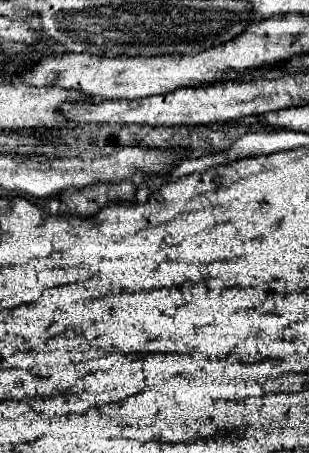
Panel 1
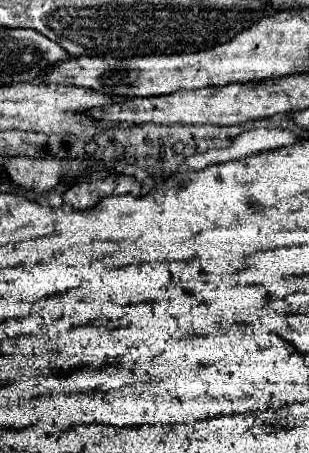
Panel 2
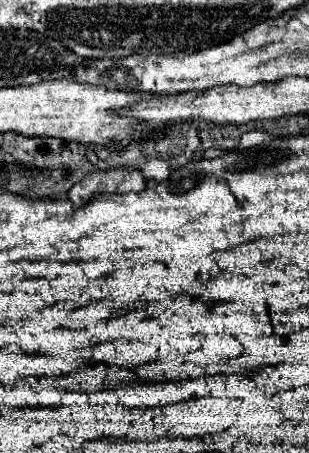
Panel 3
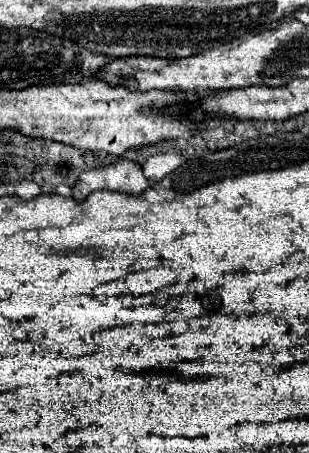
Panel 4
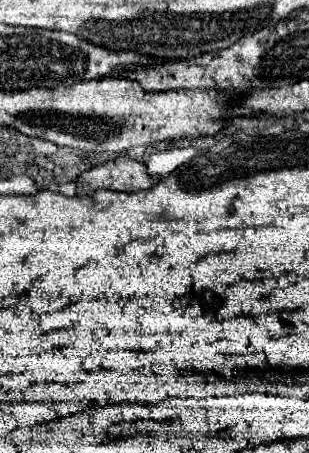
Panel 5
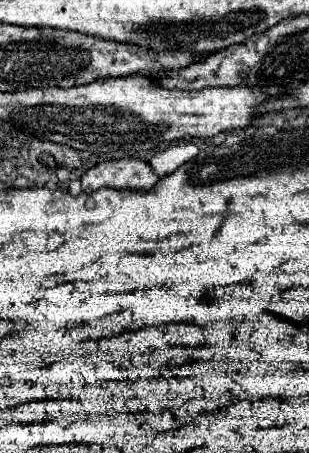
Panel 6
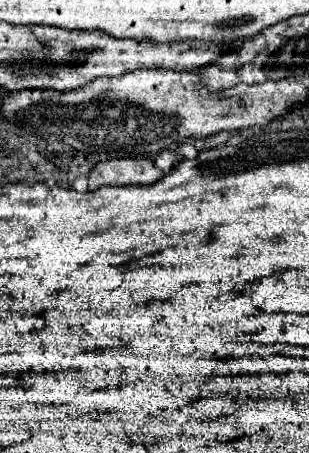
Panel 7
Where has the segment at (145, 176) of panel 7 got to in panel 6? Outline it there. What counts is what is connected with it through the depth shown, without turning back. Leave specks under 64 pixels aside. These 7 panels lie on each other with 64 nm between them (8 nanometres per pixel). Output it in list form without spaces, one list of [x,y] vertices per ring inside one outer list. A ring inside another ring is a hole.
[[[120,158],[96,164],[82,176],[82,188],[86,194],[98,188],[128,188],[128,190],[150,190],[160,178],[154,174],[152,166],[138,158]]]

